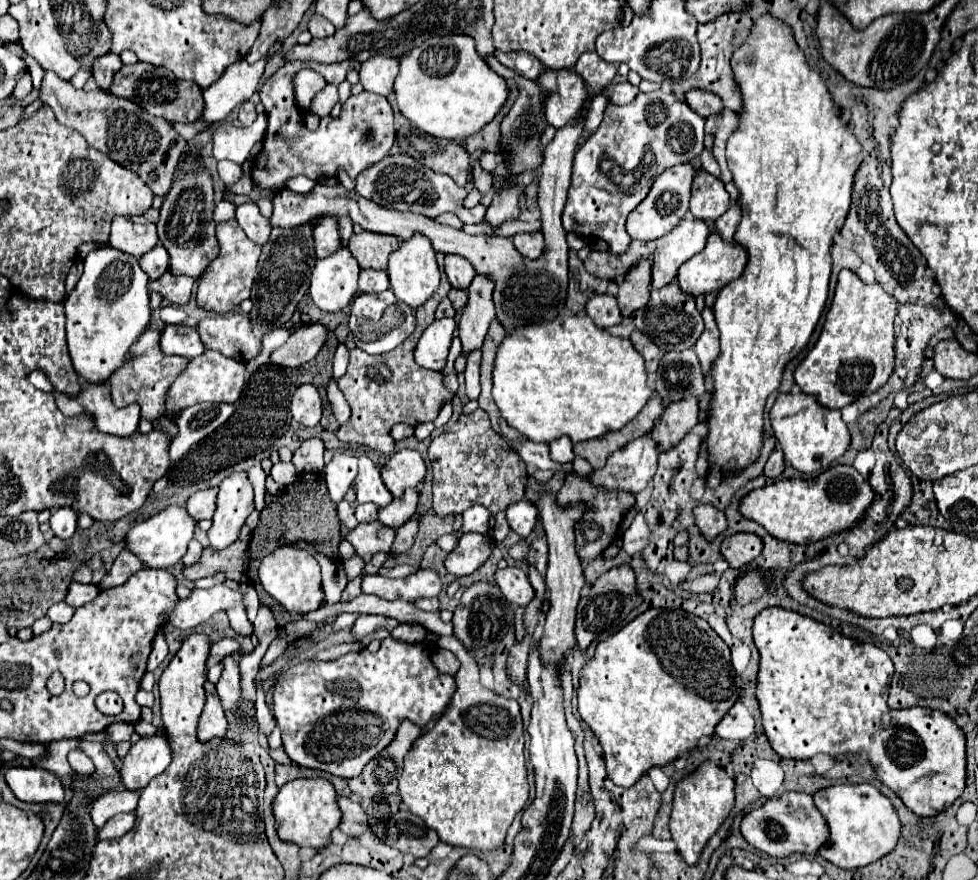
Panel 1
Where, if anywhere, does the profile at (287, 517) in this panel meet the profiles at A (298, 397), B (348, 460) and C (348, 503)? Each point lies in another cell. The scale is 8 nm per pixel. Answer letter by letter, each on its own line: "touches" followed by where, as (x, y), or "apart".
A: apart
B: touches (327, 488)
C: touches (338, 517)

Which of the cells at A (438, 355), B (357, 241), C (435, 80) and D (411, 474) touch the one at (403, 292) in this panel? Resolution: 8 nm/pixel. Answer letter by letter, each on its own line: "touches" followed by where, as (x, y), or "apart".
A: apart
B: touches (390, 253)
C: apart
D: apart

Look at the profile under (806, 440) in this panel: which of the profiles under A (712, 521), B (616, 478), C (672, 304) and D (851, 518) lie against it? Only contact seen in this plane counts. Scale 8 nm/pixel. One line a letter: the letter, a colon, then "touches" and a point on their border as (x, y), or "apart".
A: apart
B: apart
C: apart
D: touches (819, 470)

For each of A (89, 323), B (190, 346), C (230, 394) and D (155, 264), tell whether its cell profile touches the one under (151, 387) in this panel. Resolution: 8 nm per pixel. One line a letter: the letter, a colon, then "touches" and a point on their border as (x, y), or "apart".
A: touches (130, 357)
B: touches (168, 354)
C: touches (171, 384)
D: apart

